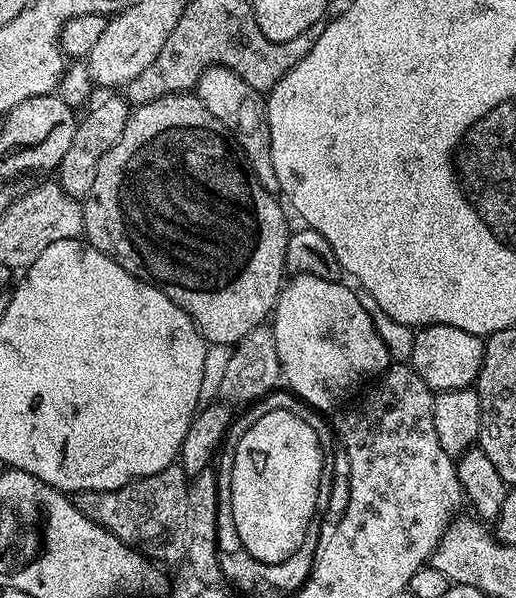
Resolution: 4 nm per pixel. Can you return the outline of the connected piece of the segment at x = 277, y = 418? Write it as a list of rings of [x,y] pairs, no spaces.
[[[277,407],[274,411],[261,411],[257,419],[251,425],[251,429],[247,429],[247,433],[243,433],[243,438],[239,441],[237,447],[232,448],[233,464],[231,465],[231,510],[234,513],[235,528],[239,531],[239,538],[245,547],[247,553],[251,553],[251,557],[255,557],[264,563],[282,563],[287,557],[291,557],[299,549],[299,545],[303,545],[303,537],[307,533],[307,525],[311,525],[311,521],[318,514],[315,509],[315,497],[319,497],[319,489],[323,485],[321,474],[325,471],[325,455],[321,452],[321,439],[317,436],[317,431],[304,419],[301,415],[296,415],[293,411],[288,411],[285,407]]]

